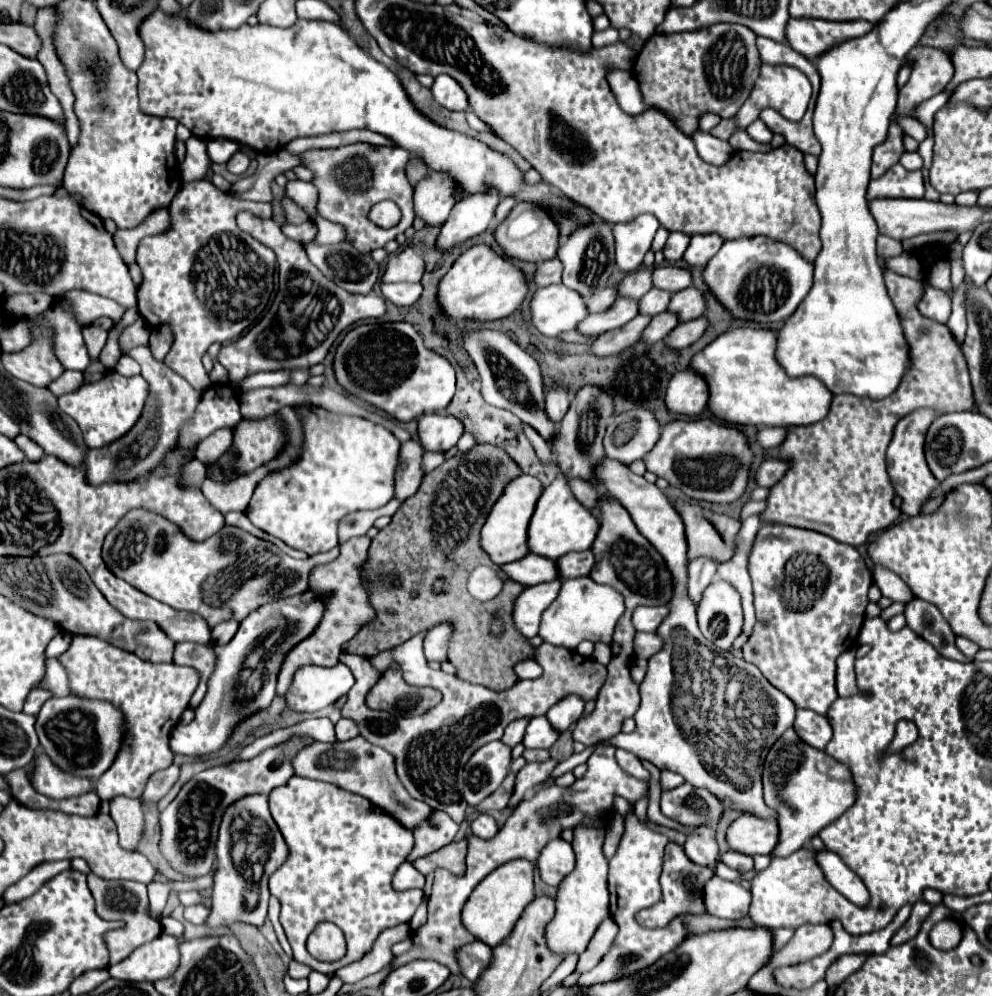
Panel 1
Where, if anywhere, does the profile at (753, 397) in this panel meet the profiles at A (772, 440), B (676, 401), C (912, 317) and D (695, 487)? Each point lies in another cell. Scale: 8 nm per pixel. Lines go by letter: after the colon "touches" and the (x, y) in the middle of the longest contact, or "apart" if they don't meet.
A: touches (773, 426)
B: touches (705, 381)
C: touches (818, 419)
D: touches (725, 422)

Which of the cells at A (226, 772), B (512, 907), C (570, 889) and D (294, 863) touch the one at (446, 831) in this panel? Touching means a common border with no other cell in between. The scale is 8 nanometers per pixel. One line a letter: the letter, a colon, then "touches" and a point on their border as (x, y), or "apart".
A: apart
B: apart
C: apart
D: touches (413, 844)

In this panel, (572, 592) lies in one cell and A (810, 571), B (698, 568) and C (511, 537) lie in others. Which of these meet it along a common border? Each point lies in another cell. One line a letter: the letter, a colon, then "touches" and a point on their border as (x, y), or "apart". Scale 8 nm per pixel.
A: apart
B: apart
C: apart

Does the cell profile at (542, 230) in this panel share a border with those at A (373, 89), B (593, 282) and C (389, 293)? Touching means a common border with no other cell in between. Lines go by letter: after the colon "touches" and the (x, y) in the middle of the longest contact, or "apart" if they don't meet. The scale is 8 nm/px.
A: touches (547, 211)
B: touches (557, 248)
C: apart

